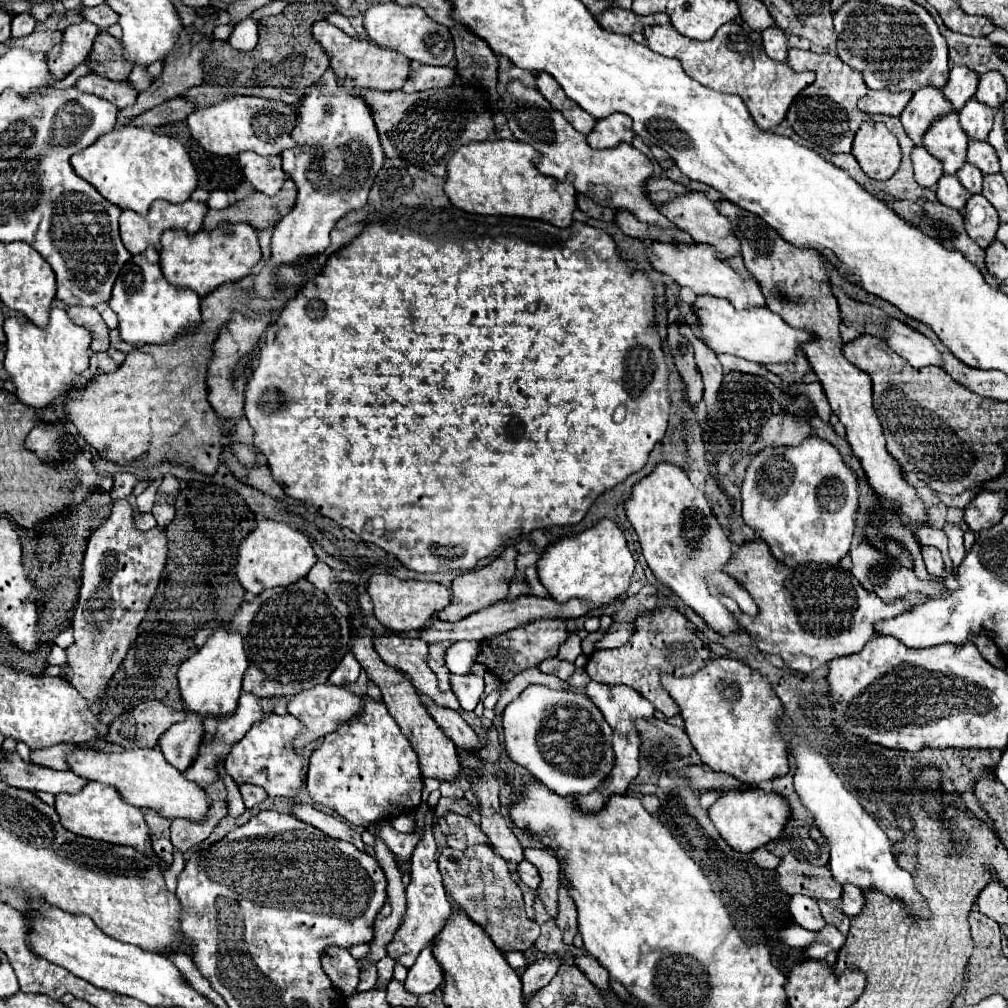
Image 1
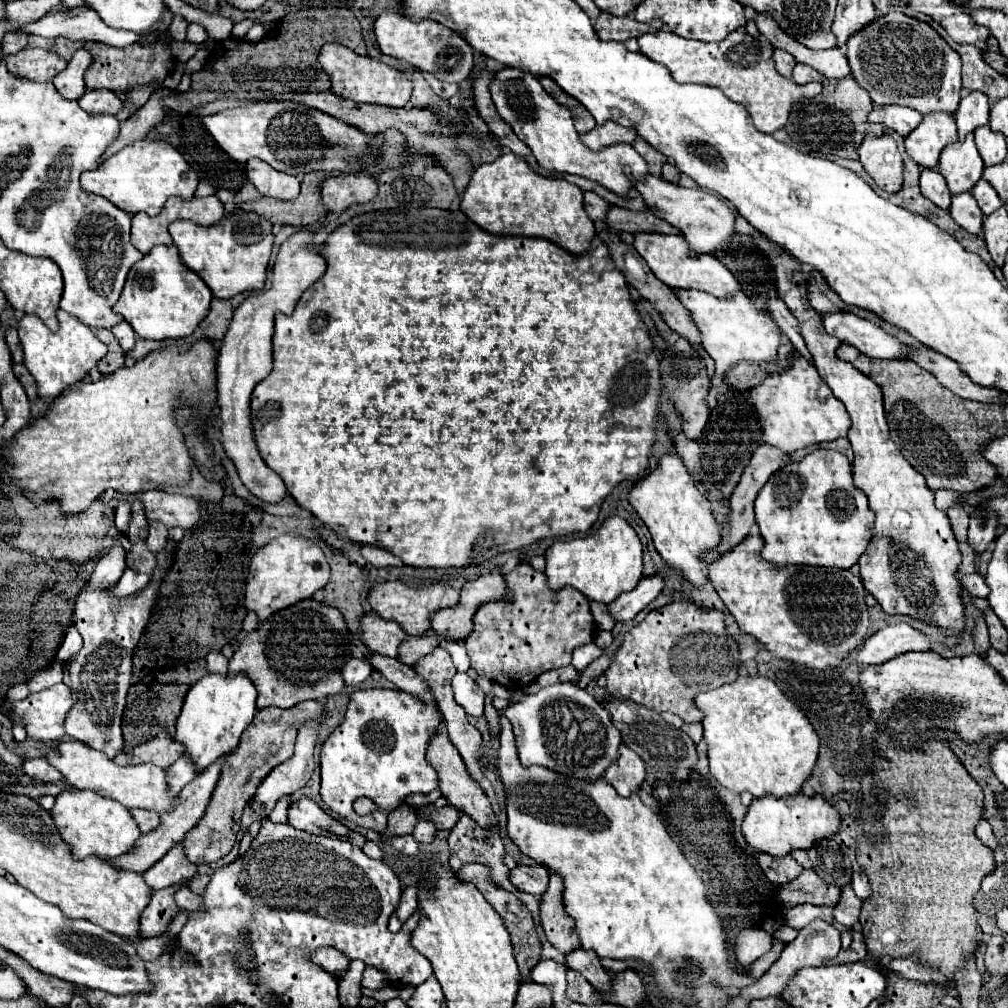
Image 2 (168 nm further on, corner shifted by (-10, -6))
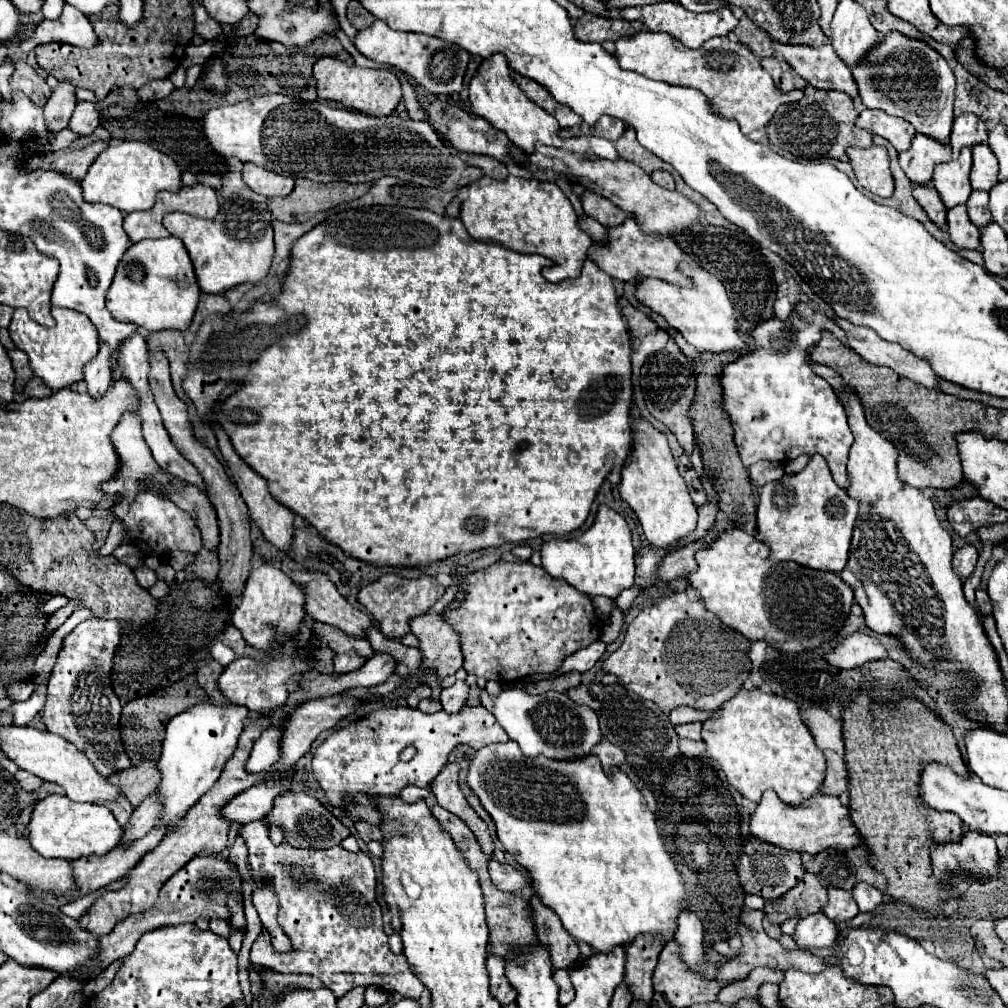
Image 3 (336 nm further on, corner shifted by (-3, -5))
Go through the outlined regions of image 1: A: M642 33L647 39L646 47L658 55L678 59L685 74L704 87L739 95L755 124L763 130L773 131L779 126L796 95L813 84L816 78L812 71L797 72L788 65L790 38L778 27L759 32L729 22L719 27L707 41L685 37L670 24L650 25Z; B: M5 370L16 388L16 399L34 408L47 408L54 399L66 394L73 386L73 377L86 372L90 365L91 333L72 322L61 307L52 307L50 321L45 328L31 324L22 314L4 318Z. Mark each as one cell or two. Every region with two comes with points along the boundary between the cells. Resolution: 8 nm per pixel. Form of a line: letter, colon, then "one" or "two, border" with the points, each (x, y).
A: two, border (761, 32), (763, 51), (773, 60), (785, 62)
B: one

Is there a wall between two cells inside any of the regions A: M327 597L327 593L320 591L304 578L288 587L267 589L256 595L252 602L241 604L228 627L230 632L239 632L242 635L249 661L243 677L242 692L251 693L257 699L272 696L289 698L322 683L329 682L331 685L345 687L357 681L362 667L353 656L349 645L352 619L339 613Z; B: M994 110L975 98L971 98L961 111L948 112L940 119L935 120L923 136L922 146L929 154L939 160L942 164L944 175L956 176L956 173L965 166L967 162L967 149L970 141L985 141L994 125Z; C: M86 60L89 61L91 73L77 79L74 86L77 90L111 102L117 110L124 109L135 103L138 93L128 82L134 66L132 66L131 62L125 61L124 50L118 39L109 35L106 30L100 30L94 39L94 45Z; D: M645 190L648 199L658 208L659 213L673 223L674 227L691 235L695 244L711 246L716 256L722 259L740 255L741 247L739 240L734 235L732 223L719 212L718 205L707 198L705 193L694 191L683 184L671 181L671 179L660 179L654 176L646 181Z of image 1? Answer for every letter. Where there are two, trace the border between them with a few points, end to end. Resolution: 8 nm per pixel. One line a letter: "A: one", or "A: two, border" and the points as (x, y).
A: two, border (350, 648), (332, 669), (328, 675), (328, 681)
B: two, border (958, 112), (959, 126), (970, 139)
C: two, border (91, 73), (101, 74), (115, 81), (127, 80)
D: two, border (691, 189), (688, 193), (670, 198), (657, 207)

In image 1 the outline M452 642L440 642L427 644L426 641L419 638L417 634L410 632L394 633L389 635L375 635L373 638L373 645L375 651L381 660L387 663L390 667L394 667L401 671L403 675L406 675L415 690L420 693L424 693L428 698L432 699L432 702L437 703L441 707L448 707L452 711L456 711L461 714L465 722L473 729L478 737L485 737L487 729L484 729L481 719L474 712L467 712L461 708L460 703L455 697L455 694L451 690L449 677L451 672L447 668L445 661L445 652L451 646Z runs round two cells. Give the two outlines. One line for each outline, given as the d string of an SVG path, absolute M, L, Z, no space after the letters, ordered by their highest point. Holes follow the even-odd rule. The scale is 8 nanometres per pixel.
M391 632L389 635L375 635L373 638L373 645L375 651L377 651L377 654L381 657L381 660L387 663L390 667L394 667L395 669L398 669L398 671L401 671L403 675L406 675L417 692L424 693L424 695L431 698L432 702L437 703L437 705L441 707L448 707L452 711L456 711L461 714L463 719L465 719L465 722L473 729L473 732L479 735L478 737L481 737L481 739L485 737L487 729L484 729L481 719L479 719L474 712L464 711L452 690L442 692L439 689L437 676L435 676L435 672L431 671L427 662L428 644L426 641L423 641L423 639L419 638L415 633Z
M440 642L428 644L427 662L431 671L435 672L438 679L438 686L442 692L451 690L449 677L451 672L447 668L445 661L445 652L451 646L452 642Z

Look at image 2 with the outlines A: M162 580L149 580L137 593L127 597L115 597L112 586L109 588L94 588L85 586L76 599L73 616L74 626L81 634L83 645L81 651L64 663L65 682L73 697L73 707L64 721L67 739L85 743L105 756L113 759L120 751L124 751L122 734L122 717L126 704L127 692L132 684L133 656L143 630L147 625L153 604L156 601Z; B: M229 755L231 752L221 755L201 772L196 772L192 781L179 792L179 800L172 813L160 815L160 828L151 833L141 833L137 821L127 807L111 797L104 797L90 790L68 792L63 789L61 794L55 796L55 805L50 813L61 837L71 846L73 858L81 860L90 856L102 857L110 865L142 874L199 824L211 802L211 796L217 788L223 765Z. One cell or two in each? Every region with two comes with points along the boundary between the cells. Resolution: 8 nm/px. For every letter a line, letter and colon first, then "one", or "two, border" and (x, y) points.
A: one
B: two, border (142, 834), (131, 851), (107, 859)

